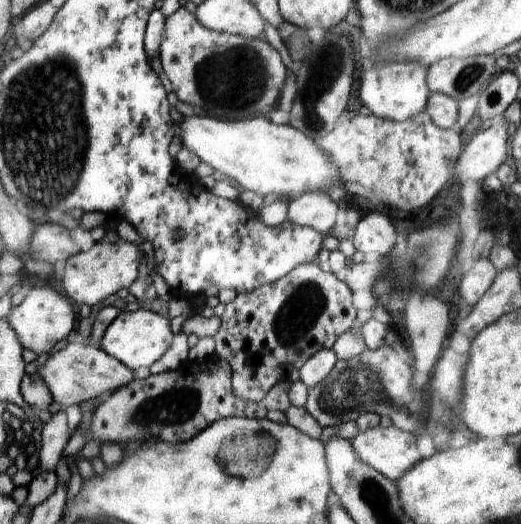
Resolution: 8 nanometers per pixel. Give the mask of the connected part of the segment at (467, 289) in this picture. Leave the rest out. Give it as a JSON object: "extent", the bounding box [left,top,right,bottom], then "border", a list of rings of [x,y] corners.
{"extent":[460,259,496,307],"border":[[[489,259],[475,260],[461,278],[460,294],[464,303],[475,307],[483,294],[491,287],[496,276],[495,266]]]}

